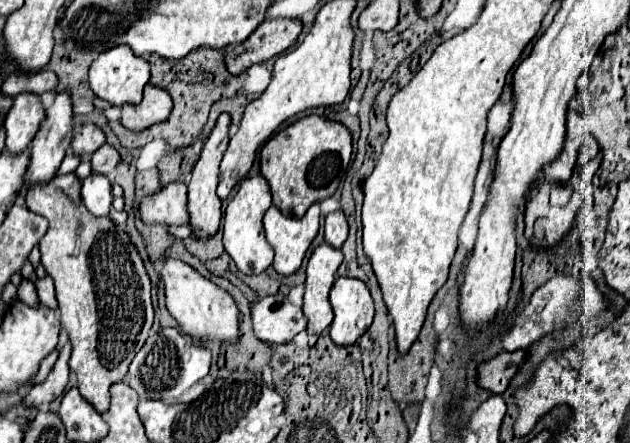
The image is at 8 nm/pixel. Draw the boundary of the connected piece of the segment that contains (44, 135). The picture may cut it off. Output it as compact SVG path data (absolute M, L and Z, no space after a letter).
M58 92L56 94L56 100L50 108L46 108L46 118L44 122L40 124L40 130L36 132L32 144L30 144L30 150L32 150L32 160L30 160L30 166L28 166L28 176L26 176L26 186L22 188L22 196L26 194L30 182L46 182L46 180L52 180L68 146L70 146L70 140L72 140L72 102L70 102L70 92Z

